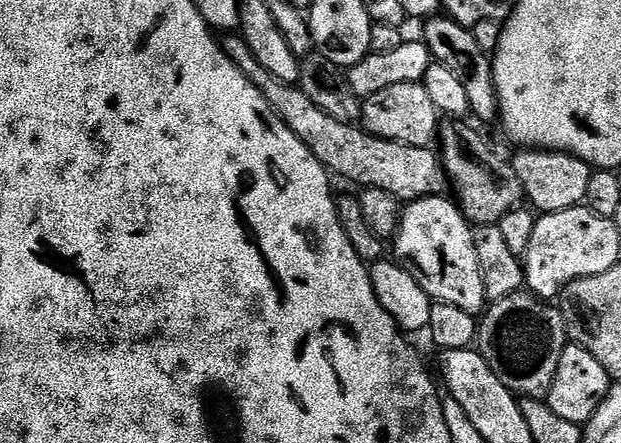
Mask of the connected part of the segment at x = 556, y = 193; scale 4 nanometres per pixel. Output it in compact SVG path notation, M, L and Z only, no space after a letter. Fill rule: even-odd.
M523 149L509 164L515 172L514 178L519 181L522 196L529 202L532 210L540 214L556 213L566 209L578 209L587 200L589 179L592 166L571 153L552 153L550 149Z

